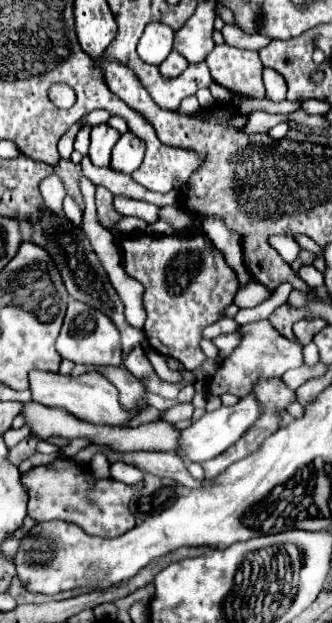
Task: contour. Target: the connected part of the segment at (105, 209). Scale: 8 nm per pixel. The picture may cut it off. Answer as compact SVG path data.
M97 186L97 194L95 194L95 200L97 200L97 218L99 222L105 226L105 228L113 228L123 216L115 210L113 206L113 194L103 188L103 186Z

